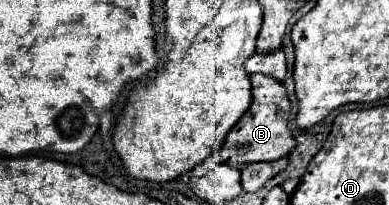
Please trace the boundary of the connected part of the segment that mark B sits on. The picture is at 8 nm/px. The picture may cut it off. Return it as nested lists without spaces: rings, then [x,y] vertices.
[[[260,73],[252,75],[250,79],[252,79],[252,105],[242,115],[238,125],[230,129],[230,133],[224,137],[222,145],[216,151],[216,155],[226,165],[234,165],[236,169],[242,169],[244,165],[258,161],[278,161],[282,157],[288,157],[296,147],[296,139],[288,127],[292,107],[284,85],[278,83],[274,77]]]

